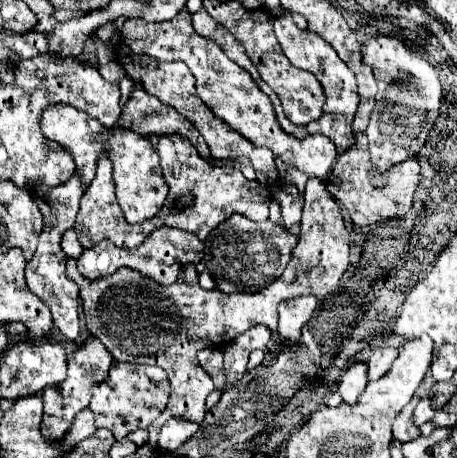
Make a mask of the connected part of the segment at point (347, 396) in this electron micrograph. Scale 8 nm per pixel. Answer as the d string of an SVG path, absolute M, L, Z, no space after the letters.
M356 363L356 365L352 365L352 367L344 373L344 377L342 377L338 389L340 389L340 393L342 393L342 399L344 399L348 405L352 405L352 401L358 401L360 393L364 391L364 387L366 387L366 383L368 383L368 377L366 377L366 375L368 375L366 363Z

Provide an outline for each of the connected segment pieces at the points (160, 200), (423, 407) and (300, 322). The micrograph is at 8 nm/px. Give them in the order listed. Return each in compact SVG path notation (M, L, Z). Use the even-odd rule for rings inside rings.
M50 105L48 109L44 109L44 119L40 127L44 129L44 135L48 139L60 143L62 147L74 153L74 161L76 167L80 169L80 177L84 185L90 185L90 181L94 179L98 157L104 151L108 153L108 157L114 163L116 197L128 223L146 221L162 209L168 195L168 185L162 179L160 163L154 147L142 135L126 131L120 125L114 125L114 129L104 129L100 121L94 121L94 117L90 117L84 111L72 109L70 105Z
M428 400L420 401L413 412L414 424L418 427L430 422L434 416L434 410L428 406Z
M312 295L282 301L278 305L278 329L276 329L280 341L296 343L302 335L302 327L310 321L316 305L318 299Z

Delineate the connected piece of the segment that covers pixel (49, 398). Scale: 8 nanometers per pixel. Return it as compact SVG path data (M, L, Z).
M92 339L90 343L80 345L70 355L70 359L68 359L68 377L60 385L48 385L48 389L44 389L44 393L42 393L44 417L42 417L40 431L46 439L64 437L64 433L70 429L76 413L80 413L84 407L88 407L90 387L108 377L110 365L112 365L112 355L106 351L106 347L98 339Z

